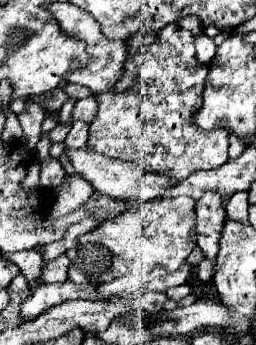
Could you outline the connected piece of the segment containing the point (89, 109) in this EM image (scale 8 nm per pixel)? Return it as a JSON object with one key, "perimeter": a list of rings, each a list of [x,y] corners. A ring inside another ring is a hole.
{"perimeter":[[[90,95],[90,97],[82,99],[82,101],[76,101],[76,105],[74,105],[74,109],[72,109],[72,121],[92,123],[96,113],[98,113],[96,99],[94,99],[94,95]]]}

